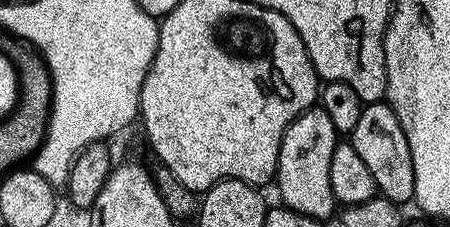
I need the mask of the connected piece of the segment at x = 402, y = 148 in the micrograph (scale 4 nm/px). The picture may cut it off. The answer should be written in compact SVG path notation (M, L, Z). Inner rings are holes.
M377 102L365 104L362 118L358 118L358 126L350 134L350 142L370 170L376 183L379 195L395 204L407 205L414 197L414 162L410 154L410 146L406 142L406 134L402 134L402 126L394 114L391 104Z

